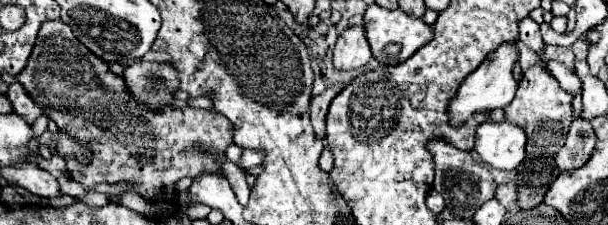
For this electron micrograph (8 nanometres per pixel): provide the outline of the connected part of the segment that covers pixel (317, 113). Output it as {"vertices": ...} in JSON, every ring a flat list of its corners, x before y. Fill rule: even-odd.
{"vertices":[[334,85,334,87,328,87,322,95,314,97,310,101,310,119,312,119,312,127,314,127,314,133,318,139,324,139,326,137,326,113,328,113,328,105,330,101,342,91,342,85]]}

